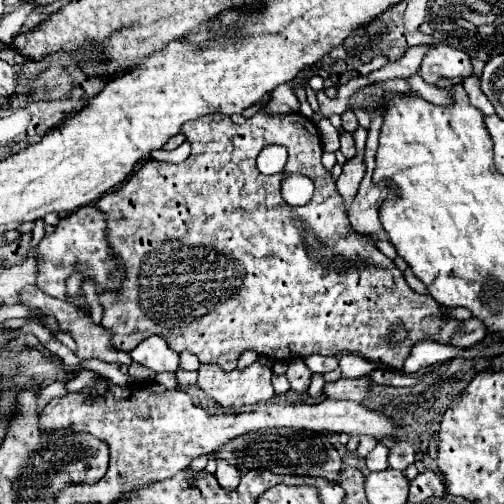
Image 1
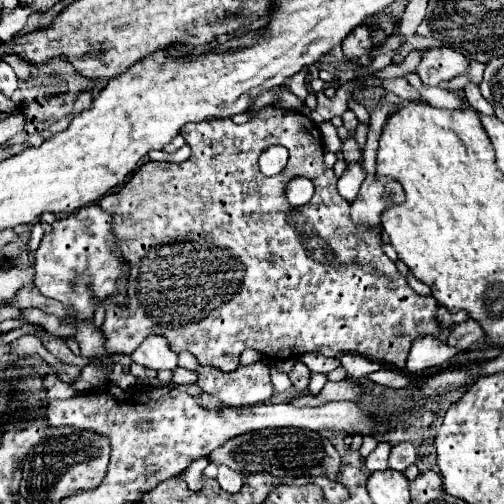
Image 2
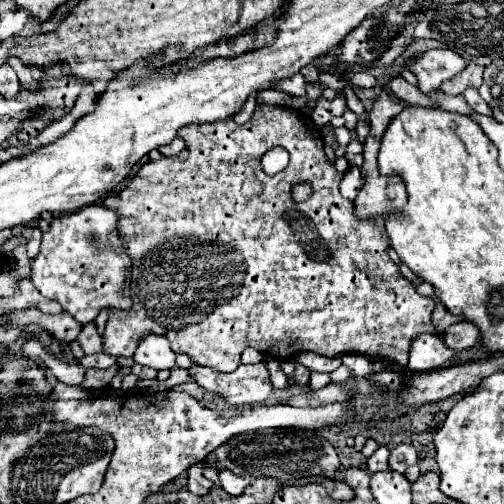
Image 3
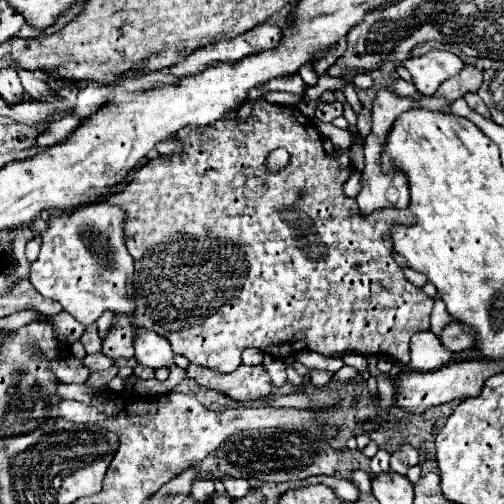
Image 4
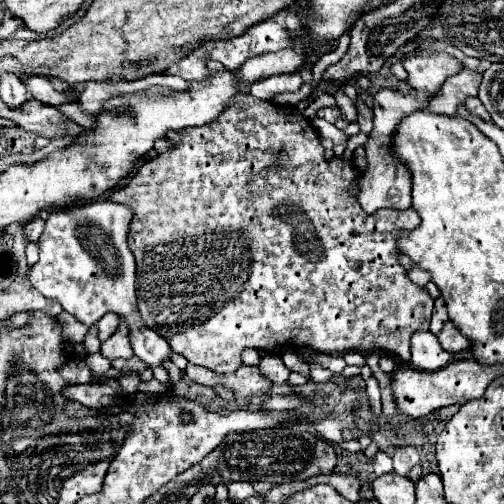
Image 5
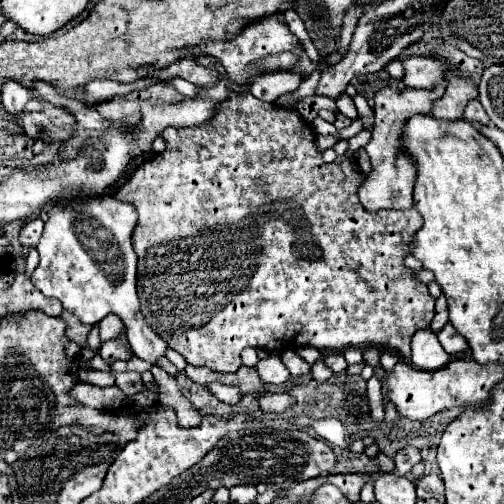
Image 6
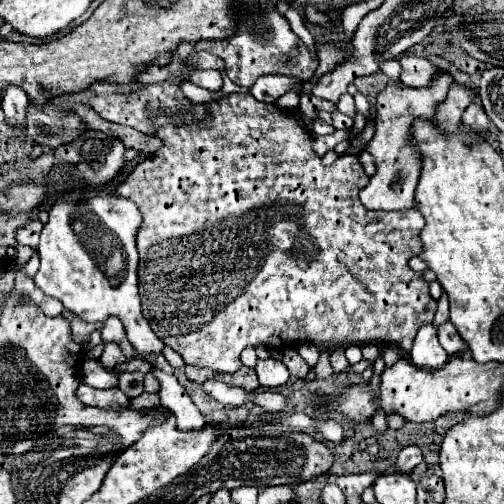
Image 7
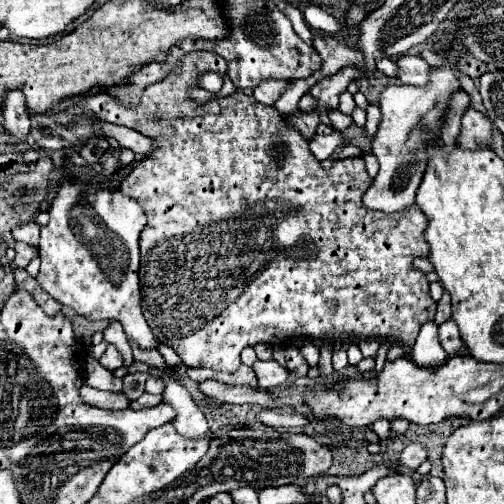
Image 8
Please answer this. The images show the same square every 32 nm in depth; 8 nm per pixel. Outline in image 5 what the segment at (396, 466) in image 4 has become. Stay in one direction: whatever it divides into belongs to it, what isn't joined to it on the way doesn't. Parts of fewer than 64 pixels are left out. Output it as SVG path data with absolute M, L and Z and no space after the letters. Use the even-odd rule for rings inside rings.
M404 446L404 448L396 450L392 460L394 460L394 472L400 476L406 476L410 472L410 468L420 462L420 454L412 446Z

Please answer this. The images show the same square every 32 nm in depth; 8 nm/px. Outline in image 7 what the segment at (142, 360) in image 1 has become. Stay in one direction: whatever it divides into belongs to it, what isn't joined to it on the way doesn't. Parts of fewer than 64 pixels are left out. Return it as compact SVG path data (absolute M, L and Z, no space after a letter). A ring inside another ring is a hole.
M88 188L66 190L52 204L50 220L42 228L38 244L42 264L34 282L44 294L60 300L64 308L72 310L86 322L100 322L104 316L120 318L136 352L160 354L164 342L156 338L140 308L136 274L136 232L140 226L142 212L128 198L102 190L88 192Z

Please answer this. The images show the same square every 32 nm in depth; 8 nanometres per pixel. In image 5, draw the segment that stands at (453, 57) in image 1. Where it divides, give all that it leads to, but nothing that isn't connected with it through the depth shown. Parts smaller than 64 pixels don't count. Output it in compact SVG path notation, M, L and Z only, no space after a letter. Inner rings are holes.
M430 52L426 56L408 56L402 60L402 64L408 72L406 82L412 88L424 90L428 94L434 94L446 82L446 78L462 70L456 58L440 52Z

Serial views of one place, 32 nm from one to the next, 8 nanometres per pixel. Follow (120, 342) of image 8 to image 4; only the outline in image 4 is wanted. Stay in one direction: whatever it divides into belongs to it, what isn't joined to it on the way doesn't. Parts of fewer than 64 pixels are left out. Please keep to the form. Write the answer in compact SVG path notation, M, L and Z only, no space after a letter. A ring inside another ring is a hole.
M104 312L100 318L98 318L98 332L100 332L100 338L104 340L106 338L106 334L110 332L110 326L114 326L114 312Z

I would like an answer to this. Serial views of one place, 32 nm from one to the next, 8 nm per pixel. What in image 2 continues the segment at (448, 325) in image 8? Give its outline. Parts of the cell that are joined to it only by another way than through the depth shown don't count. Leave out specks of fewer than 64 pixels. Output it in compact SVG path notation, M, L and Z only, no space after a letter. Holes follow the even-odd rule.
M466 320L466 322L460 322L460 324L454 324L450 328L450 336L446 340L448 346L454 346L458 350L468 350L474 342L478 342L480 338L484 338L484 332L482 328L474 322L474 320Z

